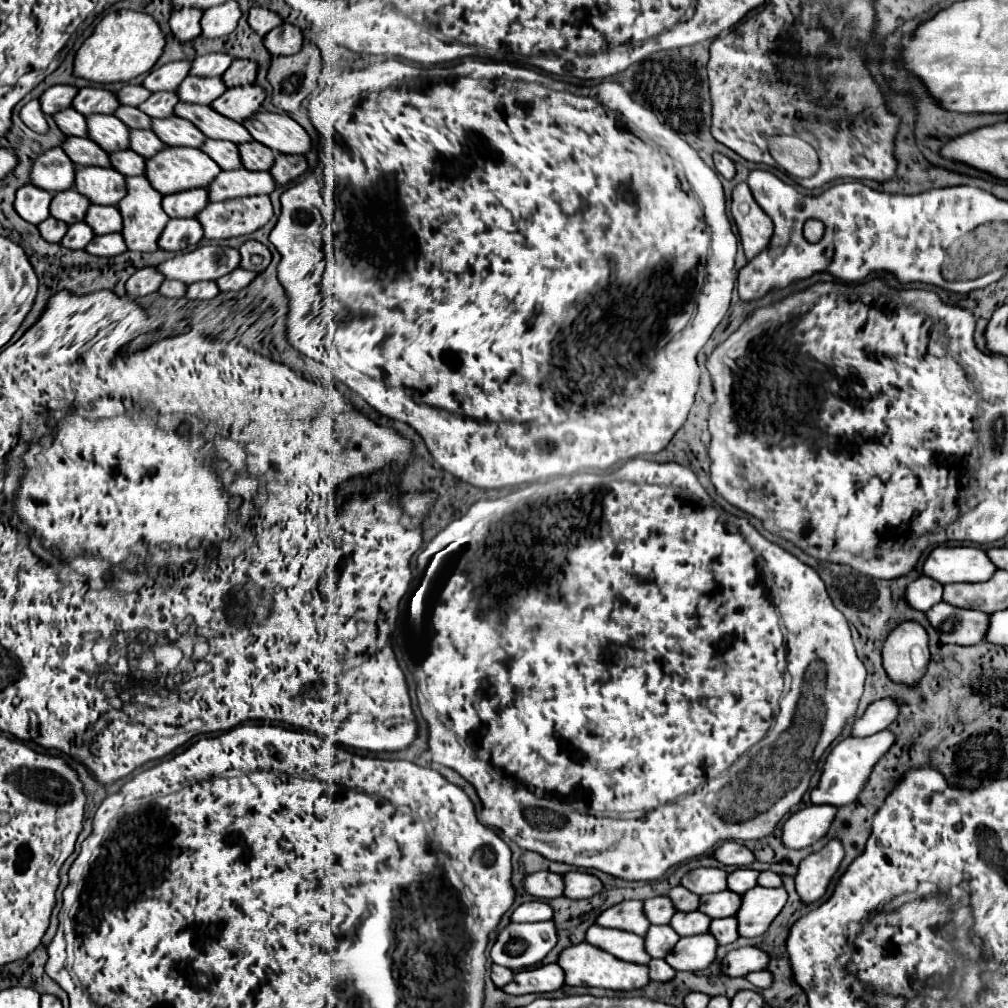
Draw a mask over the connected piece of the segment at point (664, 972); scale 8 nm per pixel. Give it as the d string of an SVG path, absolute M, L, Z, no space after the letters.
M651 959L649 973L653 981L669 981L675 977L675 969L665 959Z

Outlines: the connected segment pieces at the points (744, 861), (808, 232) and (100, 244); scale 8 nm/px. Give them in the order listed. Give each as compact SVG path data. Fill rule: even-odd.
M725 841L715 853L715 859L721 861L723 865L737 865L737 867L745 867L751 865L755 861L755 855L741 843L735 841Z
M809 219L809 221L805 223L803 235L805 235L805 239L807 239L809 243L817 243L817 241L821 241L823 231L825 231L825 225L821 225L821 221L817 221L817 219Z
M107 233L107 235L95 235L85 251L99 255L99 257L113 257L113 255L127 251L127 245L121 233Z

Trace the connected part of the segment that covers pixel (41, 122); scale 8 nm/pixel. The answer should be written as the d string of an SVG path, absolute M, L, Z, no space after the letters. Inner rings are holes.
M31 99L29 103L23 105L21 109L21 119L23 123L33 129L35 133L47 133L47 121L45 121L45 113L41 111L41 103L39 99Z

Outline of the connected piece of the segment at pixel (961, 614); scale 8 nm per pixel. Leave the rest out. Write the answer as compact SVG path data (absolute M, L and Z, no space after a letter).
M945 601L931 607L927 617L941 641L955 645L977 645L985 641L985 629L989 627L989 613L945 605Z

